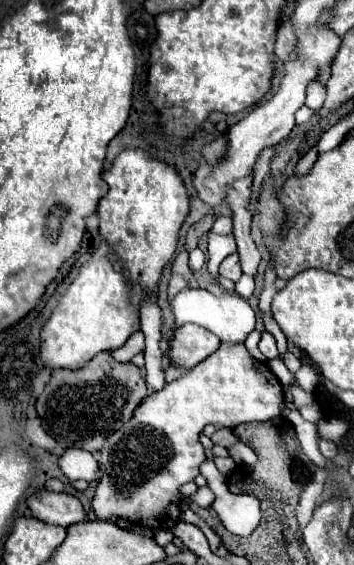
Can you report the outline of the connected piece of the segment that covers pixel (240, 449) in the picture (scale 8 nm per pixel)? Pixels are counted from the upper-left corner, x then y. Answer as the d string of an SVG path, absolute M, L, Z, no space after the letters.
M238 442L228 449L229 455L237 464L252 465L258 457L255 452L242 442Z

